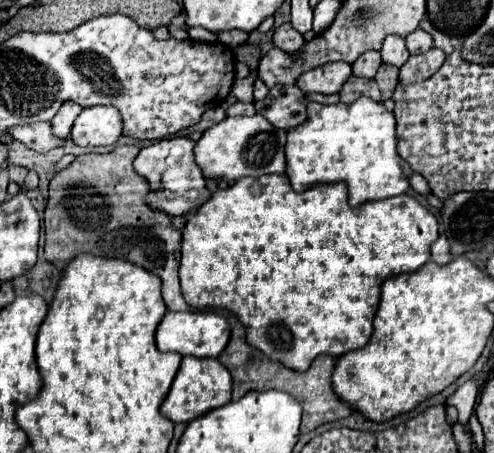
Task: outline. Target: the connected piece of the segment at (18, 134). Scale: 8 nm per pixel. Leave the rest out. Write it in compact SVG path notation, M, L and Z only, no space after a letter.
M49 122L17 124L9 132L15 140L23 142L27 148L31 148L35 152L49 152L51 148L57 148L57 144L65 142L65 140L55 140L55 136L51 136L51 124Z

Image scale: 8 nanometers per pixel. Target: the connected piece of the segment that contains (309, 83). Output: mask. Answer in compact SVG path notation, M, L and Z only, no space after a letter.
M327 62L323 66L317 66L309 72L305 72L297 86L303 92L321 92L321 94L333 94L339 92L341 86L351 76L351 64L347 62Z

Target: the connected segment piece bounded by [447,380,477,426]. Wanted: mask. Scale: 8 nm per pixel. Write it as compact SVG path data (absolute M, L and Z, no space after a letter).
M475 380L465 382L453 396L449 396L447 404L453 404L457 408L457 412L459 412L457 422L459 424L467 426L467 420L469 420L473 408L475 408L475 400L477 400L477 384L475 384Z

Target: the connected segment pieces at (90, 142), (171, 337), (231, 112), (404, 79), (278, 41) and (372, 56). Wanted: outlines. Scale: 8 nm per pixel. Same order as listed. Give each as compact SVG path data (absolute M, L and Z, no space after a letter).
M85 108L77 116L69 138L77 146L111 146L119 140L121 126L121 116L115 112L115 108Z
M167 310L155 332L157 348L161 352L177 352L181 356L199 356L199 358L217 358L219 352L227 346L229 326L221 314L215 312L173 312Z
M236 102L227 108L227 116L253 116L255 106L253 103Z
M431 48L425 54L419 56L411 56L399 72L399 82L401 84L417 84L423 82L427 78L431 78L445 62L445 54L439 48Z
M281 24L281 26L275 30L275 34L273 34L273 44L275 44L277 48L281 48L283 52L291 54L291 52L301 50L303 44L305 44L305 40L303 40L303 36L301 36L291 24Z
M365 52L363 56L359 56L359 60L353 62L353 74L363 76L363 78L375 78L379 66L381 66L381 54Z

